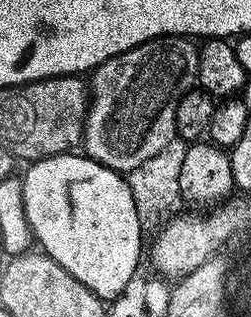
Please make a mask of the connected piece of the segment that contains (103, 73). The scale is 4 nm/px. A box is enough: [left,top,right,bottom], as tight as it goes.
[84,34,198,172]

